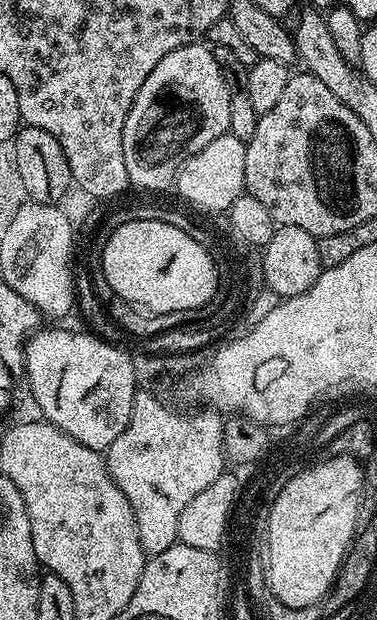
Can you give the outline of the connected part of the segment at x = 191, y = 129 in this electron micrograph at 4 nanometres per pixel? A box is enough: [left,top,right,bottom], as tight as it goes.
[123,44,233,191]

